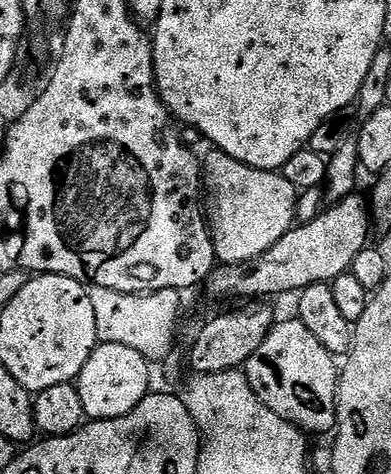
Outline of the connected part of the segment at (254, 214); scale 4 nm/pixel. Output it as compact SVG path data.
M210 151L204 157L204 193L208 198L210 238L214 240L214 256L223 265L240 265L263 257L273 245L280 243L296 224L300 191L282 178L281 172L248 167L227 153Z

